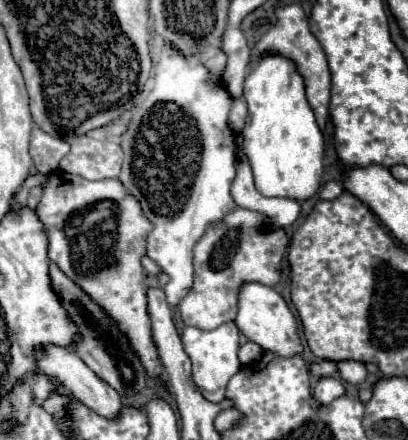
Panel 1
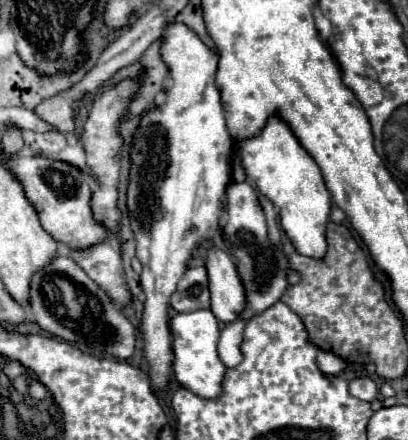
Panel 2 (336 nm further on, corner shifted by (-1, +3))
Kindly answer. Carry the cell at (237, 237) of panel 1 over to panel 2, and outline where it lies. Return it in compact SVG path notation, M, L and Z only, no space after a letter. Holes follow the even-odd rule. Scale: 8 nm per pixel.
M191 267L177 285L177 291L171 295L171 307L177 313L189 313L199 309L209 309L209 277L205 267Z

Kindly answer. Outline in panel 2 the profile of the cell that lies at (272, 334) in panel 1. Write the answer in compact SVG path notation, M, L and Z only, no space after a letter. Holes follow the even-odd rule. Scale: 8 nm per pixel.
M211 249L205 261L209 273L211 311L223 323L233 323L247 309L247 295L237 265L221 249Z

